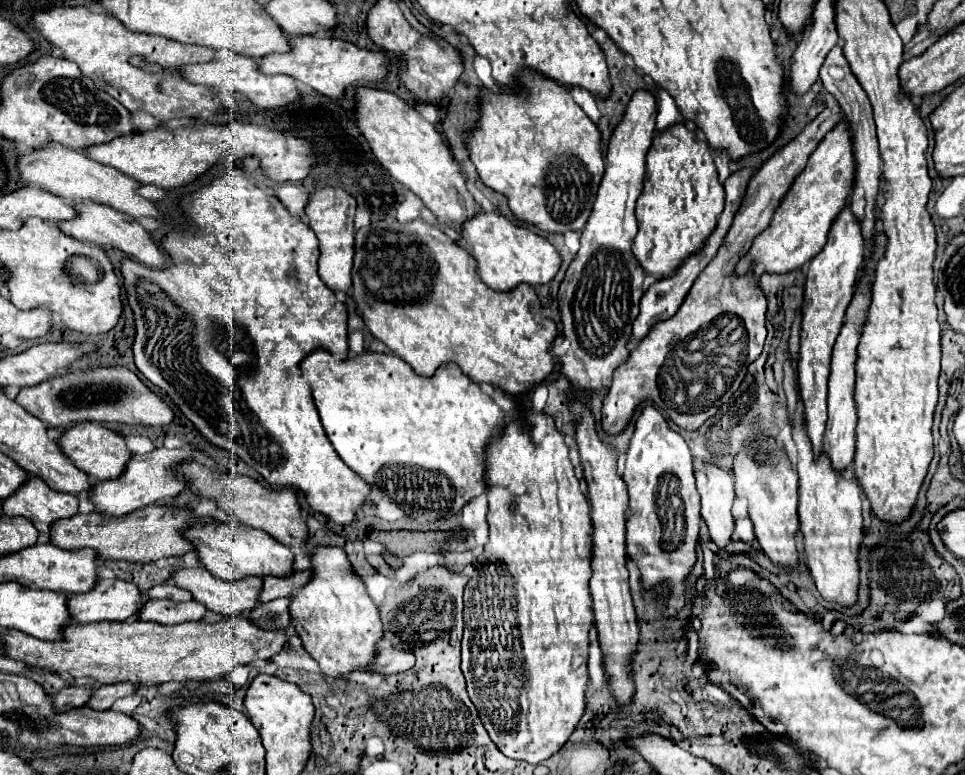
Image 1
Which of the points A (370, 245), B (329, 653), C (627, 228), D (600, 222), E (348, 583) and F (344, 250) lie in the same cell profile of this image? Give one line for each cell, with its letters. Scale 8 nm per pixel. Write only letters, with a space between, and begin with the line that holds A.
A
B E
C D
F

